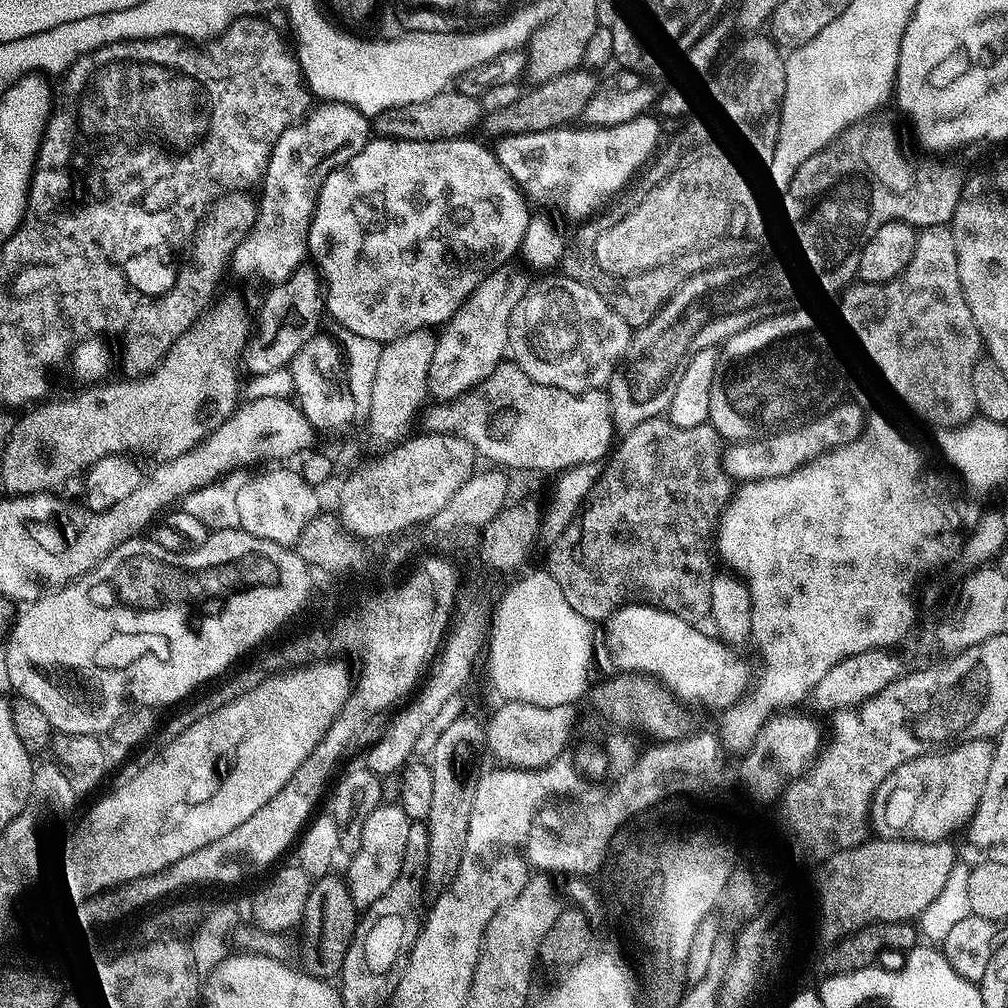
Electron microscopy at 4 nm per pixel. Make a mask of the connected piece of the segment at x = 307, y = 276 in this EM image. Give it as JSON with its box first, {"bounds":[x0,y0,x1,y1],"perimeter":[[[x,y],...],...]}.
{"bounds":[242,267,326,376],"perimeter":[[[315,267],[296,268],[290,278],[281,284],[271,285],[264,296],[264,305],[260,308],[260,317],[255,317],[254,331],[244,347],[242,368],[252,376],[265,376],[271,372],[287,369],[294,354],[310,342],[310,338],[321,331],[320,319],[326,316],[326,301],[322,277]]]}

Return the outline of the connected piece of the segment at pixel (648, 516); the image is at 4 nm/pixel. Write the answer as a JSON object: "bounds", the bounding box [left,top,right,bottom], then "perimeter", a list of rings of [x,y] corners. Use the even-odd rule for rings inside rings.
{"bounds":[546,418,734,622],"perimeter":[[[657,418],[634,426],[629,432],[623,433],[619,440],[615,447],[611,449],[606,463],[601,467],[600,477],[594,482],[590,494],[584,499],[578,518],[573,520],[571,526],[551,545],[552,553],[548,556],[546,570],[552,575],[554,582],[558,582],[562,594],[566,594],[566,602],[570,602],[573,610],[589,622],[607,621],[609,616],[615,614],[619,608],[627,607],[628,604],[645,604],[650,608],[660,608],[661,611],[669,612],[682,620],[700,622],[696,620],[705,619],[708,616],[710,586],[714,579],[712,566],[708,562],[710,537],[713,535],[714,525],[720,519],[720,513],[723,512],[734,491],[728,477],[720,471],[722,438],[717,434],[716,429],[707,422],[693,428],[678,428],[669,423],[666,418]]]}

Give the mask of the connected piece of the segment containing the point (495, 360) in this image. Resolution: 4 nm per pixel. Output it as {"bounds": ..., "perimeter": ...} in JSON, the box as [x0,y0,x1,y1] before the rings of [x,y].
{"bounds":[428,263,530,402],"perimeter":[[[507,263],[496,268],[462,302],[462,306],[448,319],[448,323],[439,329],[434,346],[434,362],[430,362],[428,375],[428,395],[440,402],[457,400],[463,392],[469,392],[474,386],[481,384],[492,369],[505,359],[508,352],[508,323],[510,314],[514,314],[514,306],[522,302],[530,283],[527,271],[512,272],[513,265]]]}

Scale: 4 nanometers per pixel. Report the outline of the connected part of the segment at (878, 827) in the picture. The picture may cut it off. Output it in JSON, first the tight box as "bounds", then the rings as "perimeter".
{"bounds":[871,739,993,844],"perimeter":[[[991,739],[971,740],[947,750],[919,756],[917,760],[911,760],[898,766],[898,770],[890,773],[872,795],[871,831],[881,840],[899,840],[917,844],[939,844],[947,841],[948,835],[958,830],[960,832],[974,814],[979,792],[982,790],[986,774],[990,769],[992,751],[993,741]]]}

